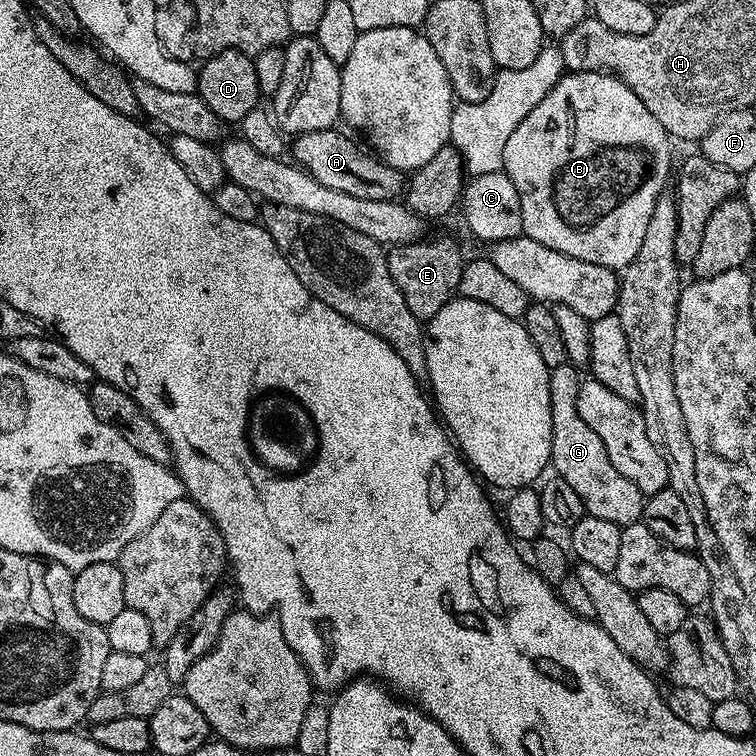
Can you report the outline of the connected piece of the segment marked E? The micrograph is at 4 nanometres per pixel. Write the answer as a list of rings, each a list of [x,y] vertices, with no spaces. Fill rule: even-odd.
[[[440,236],[437,240],[421,238],[413,244],[397,244],[387,249],[388,269],[402,290],[402,298],[406,298],[406,306],[410,306],[410,314],[414,314],[422,322],[427,322],[446,306],[446,302],[456,299],[460,291],[460,279],[466,263],[466,256],[448,236]]]

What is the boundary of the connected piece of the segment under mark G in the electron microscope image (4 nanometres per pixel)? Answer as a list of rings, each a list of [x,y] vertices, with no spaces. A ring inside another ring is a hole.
[[[563,364],[551,369],[548,374],[550,382],[550,422],[552,423],[552,458],[551,467],[555,475],[561,476],[569,486],[582,498],[585,513],[594,518],[606,518],[606,522],[614,522],[621,526],[635,524],[644,515],[645,496],[625,478],[618,474],[614,462],[610,462],[610,454],[606,454],[606,446],[602,446],[602,438],[586,426],[582,414],[578,414],[578,390],[582,379],[581,369],[572,364]]]

